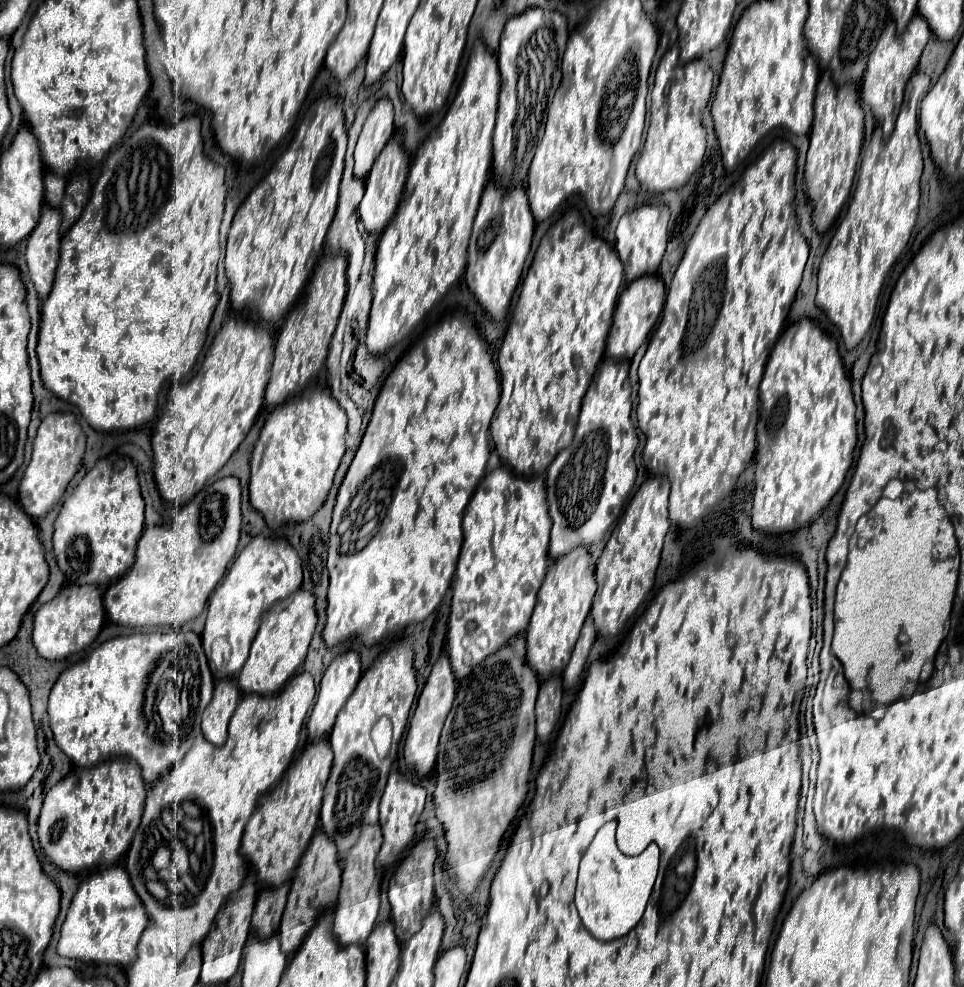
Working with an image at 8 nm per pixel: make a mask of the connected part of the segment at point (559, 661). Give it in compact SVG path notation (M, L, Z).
M577 546L569 554L557 558L537 594L537 604L527 628L527 660L535 668L539 678L549 678L561 672L569 662L573 644L579 638L585 616L591 610L591 600L595 596L595 574L591 570L591 556L585 546Z

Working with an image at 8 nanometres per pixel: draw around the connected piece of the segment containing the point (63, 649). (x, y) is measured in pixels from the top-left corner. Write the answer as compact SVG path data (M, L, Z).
M71 584L61 588L61 592L43 604L33 618L33 644L41 658L63 660L73 652L81 652L93 644L105 618L101 590L93 584Z

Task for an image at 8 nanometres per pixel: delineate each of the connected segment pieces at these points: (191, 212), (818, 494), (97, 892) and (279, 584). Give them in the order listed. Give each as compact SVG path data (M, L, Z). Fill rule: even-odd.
M187 116L185 120L173 124L173 126L161 126L145 122L141 124L123 146L117 146L105 166L103 172L93 186L91 198L79 216L79 220L69 228L69 232L61 240L61 260L55 274L55 284L51 294L41 306L41 326L39 326L39 342L37 342L37 358L41 364L41 380L49 392L55 396L69 400L75 404L85 422L99 432L109 430L131 430L145 422L149 422L155 416L157 410L157 394L163 386L163 382L181 366L193 366L203 344L207 338L207 326L211 322L211 316L217 308L219 294L217 294L217 262L219 262L219 226L223 218L223 202L227 194L225 186L225 168L209 160L203 152L201 134L199 134L199 118Z
M807 318L791 324L771 350L761 380L759 400L761 414L757 424L757 440L771 440L771 444L767 460L763 464L761 454L757 454L751 516L753 526L769 534L799 530L807 526L841 488L845 474L853 462L853 450L857 444L855 402L851 394L851 382L845 376L845 368L837 352L837 342Z
M111 866L93 872L79 884L67 918L61 926L61 938L57 952L67 958L95 962L95 964L119 964L129 966L137 956L137 942L147 924L147 914L133 892L129 874L121 866Z
M255 536L243 552L235 558L233 566L229 568L227 576L221 580L221 584L215 588L215 592L209 598L209 610L207 610L207 622L205 630L201 634L203 650L209 656L211 644L215 638L227 638L231 644L231 662L229 666L223 666L219 670L219 676L231 676L239 674L243 668L251 642L259 628L259 618L263 612L271 608L271 604L283 600L291 592L295 592L301 586L303 572L301 572L301 558L293 550L293 546L287 542L287 538L265 538Z

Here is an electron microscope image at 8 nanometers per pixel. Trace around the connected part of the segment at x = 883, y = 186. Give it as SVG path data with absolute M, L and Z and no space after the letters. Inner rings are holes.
M917 70L917 72L909 78L907 88L905 88L903 106L901 106L901 112L899 112L899 116L897 116L893 134L891 134L891 138L883 144L881 154L879 154L875 166L873 166L873 170L871 170L871 176L869 176L867 180L861 180L861 176L859 176L857 188L855 188L853 198L851 198L851 202L849 202L849 206L847 206L847 214L845 214L845 218L839 222L839 226L837 226L837 230L835 230L835 234L833 234L833 238L831 238L831 242L829 242L823 258L821 258L821 264L819 264L819 274L817 274L817 300L815 300L815 302L817 302L817 306L827 314L827 318L841 330L845 348L849 348L849 350L851 350L853 346L857 346L857 344L863 340L863 336L867 334L867 330L869 330L869 326L871 326L871 322L873 322L873 316L875 316L875 306L877 306L877 298L879 298L883 280L885 280L889 268L893 266L893 262L897 260L897 256L901 254L901 250L907 246L909 236L911 236L911 230L913 230L915 220L917 220L917 208L919 208L919 178L921 178L921 172L923 172L923 158L921 158L921 148L919 148L919 138L917 138L917 110L919 110L919 104L921 104L921 100L925 98L925 94L927 94L927 90L929 90L929 84L931 84L931 76L925 74L925 72L921 72L921 70Z

